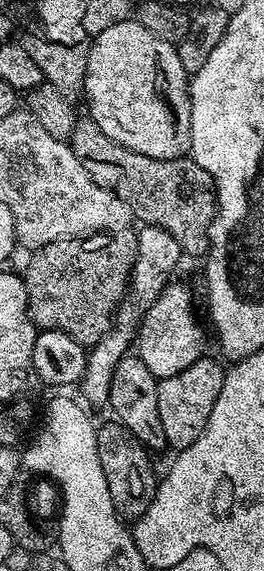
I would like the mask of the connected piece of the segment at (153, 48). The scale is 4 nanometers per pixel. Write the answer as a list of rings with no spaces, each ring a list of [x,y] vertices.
[[[129,17],[118,25],[110,25],[110,29],[102,29],[102,33],[91,40],[82,95],[88,98],[91,122],[96,123],[110,141],[118,141],[118,145],[126,145],[126,149],[134,149],[134,153],[146,153],[146,157],[178,159],[192,145],[189,82],[190,73],[182,65],[175,46],[162,41],[162,37],[154,37],[150,29]]]

